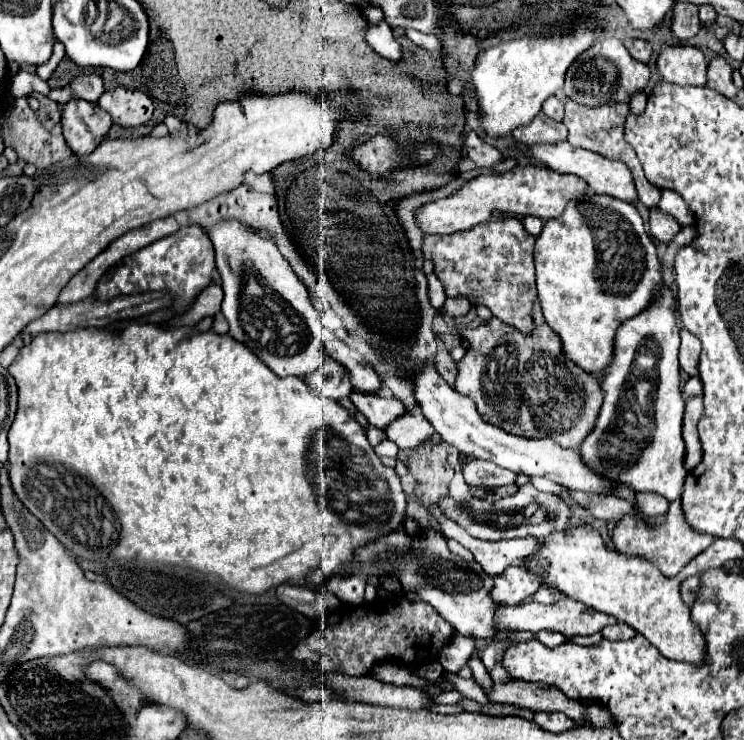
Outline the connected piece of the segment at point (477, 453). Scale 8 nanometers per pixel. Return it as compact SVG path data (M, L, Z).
M427 366L427 368L423 368L421 374L417 374L417 378L415 378L415 398L421 406L423 416L431 422L431 426L441 436L441 440L455 446L465 456L479 458L479 460L489 460L489 462L495 462L501 468L507 468L507 470L513 470L517 474L525 474L525 476L531 476L531 478L533 476L543 476L551 482L557 482L557 484L573 488L573 490L607 494L607 490L611 486L609 480L591 472L583 464L583 460L579 458L579 454L575 450L565 450L557 442L553 442L551 438L515 436L515 434L509 434L509 432L501 430L499 426L493 426L493 424L481 420L481 416L475 408L475 402L471 402L471 398L453 390L437 374L437 370L433 366Z

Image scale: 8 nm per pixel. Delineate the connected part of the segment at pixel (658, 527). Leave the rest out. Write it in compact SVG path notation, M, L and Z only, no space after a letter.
M675 500L669 504L667 516L663 524L645 524L643 520L637 520L633 516L625 516L613 530L613 548L627 556L639 556L653 566L657 566L667 578L679 574L679 570L693 560L697 554L701 554L705 548L713 544L715 538L709 534L695 534L693 530L687 530L687 522L683 522L683 510L681 502Z

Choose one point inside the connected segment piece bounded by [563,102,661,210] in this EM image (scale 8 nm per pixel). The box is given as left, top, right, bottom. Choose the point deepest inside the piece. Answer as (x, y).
(600, 130)

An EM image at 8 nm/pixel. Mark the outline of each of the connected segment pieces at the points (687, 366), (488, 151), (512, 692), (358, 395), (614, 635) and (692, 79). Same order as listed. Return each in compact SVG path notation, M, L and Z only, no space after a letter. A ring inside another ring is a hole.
M681 330L681 348L679 348L679 366L687 376L697 376L697 362L701 354L701 342L689 334L687 330Z
M467 132L463 136L463 144L467 150L467 158L473 160L477 168L491 168L505 158L499 150L495 150L493 146L483 142L475 132Z
M507 682L495 684L493 690L487 694L491 702L509 704L517 708L527 708L533 712L563 712L575 724L589 724L587 708L579 700L571 700L555 690L553 686L545 686L541 682Z
M351 392L351 402L355 404L357 410L361 410L367 418L369 424L385 430L385 426L399 418L405 408L399 400L395 398L387 398L387 396L381 396L381 394L365 394L365 392Z
M619 624L619 626L607 626L607 630L603 630L601 634L607 640L631 640L637 632L631 630L627 624Z
M663 46L657 60L657 68L663 80L679 86L705 86L707 84L707 62L695 46Z

